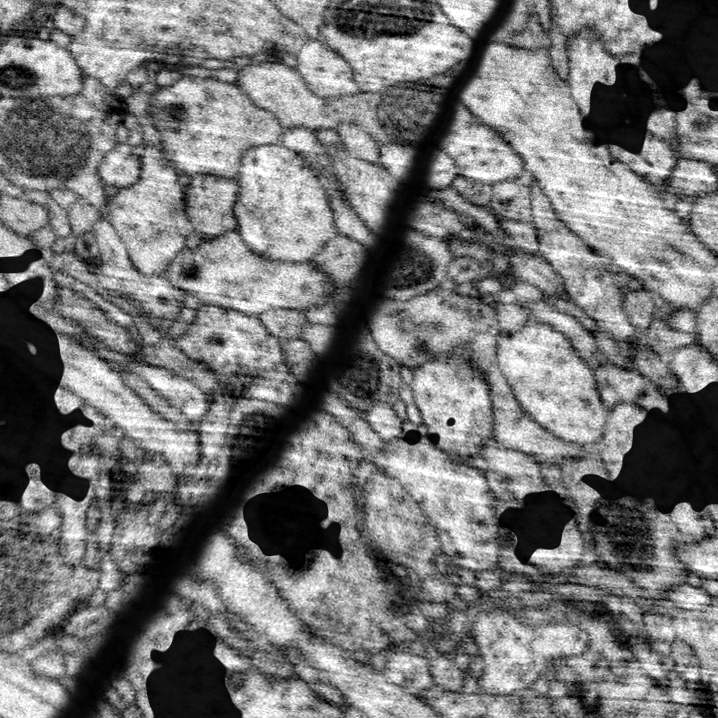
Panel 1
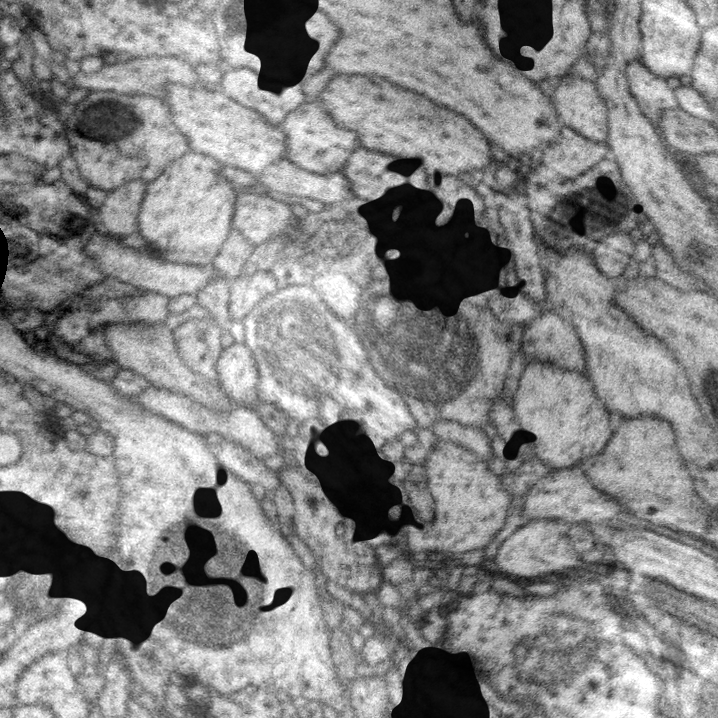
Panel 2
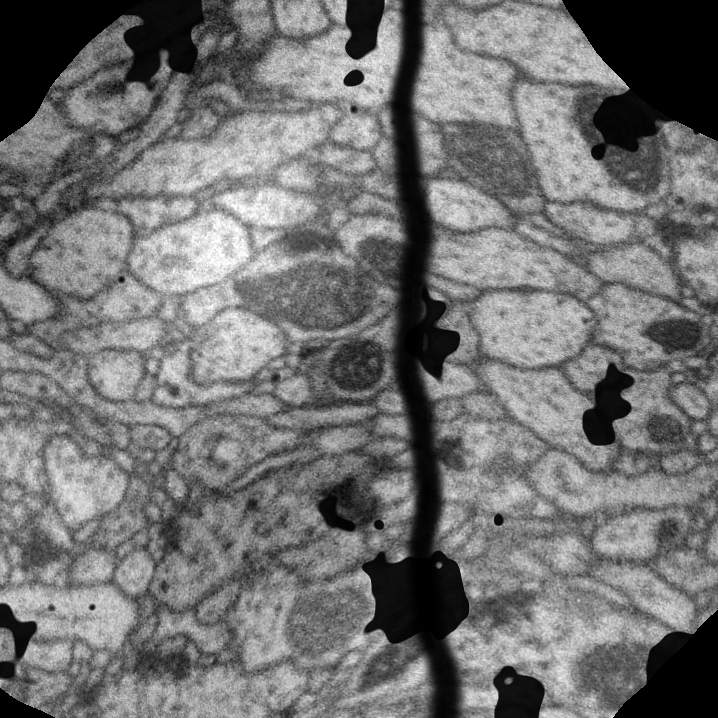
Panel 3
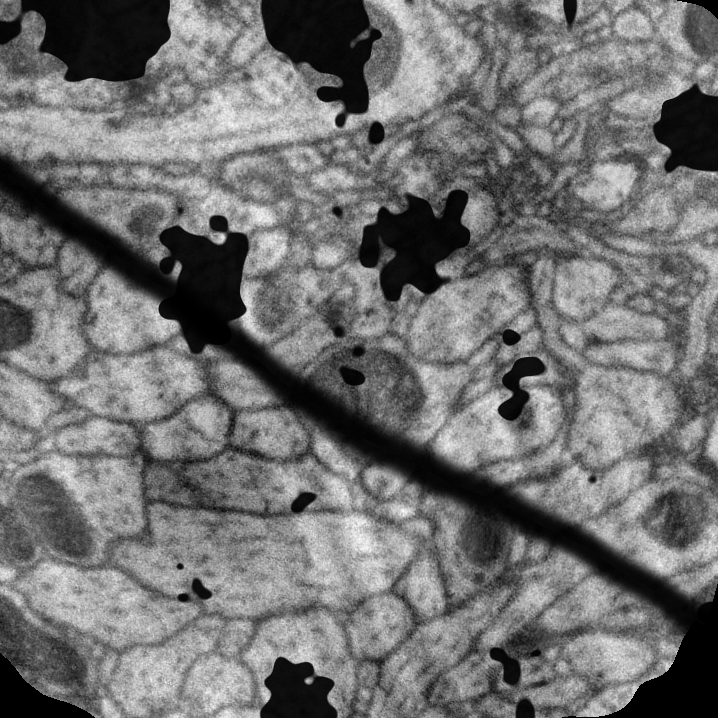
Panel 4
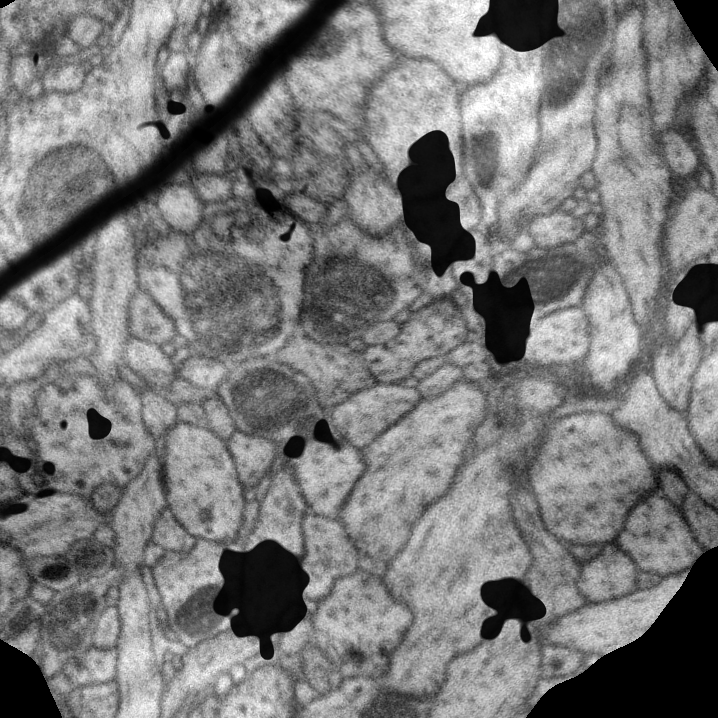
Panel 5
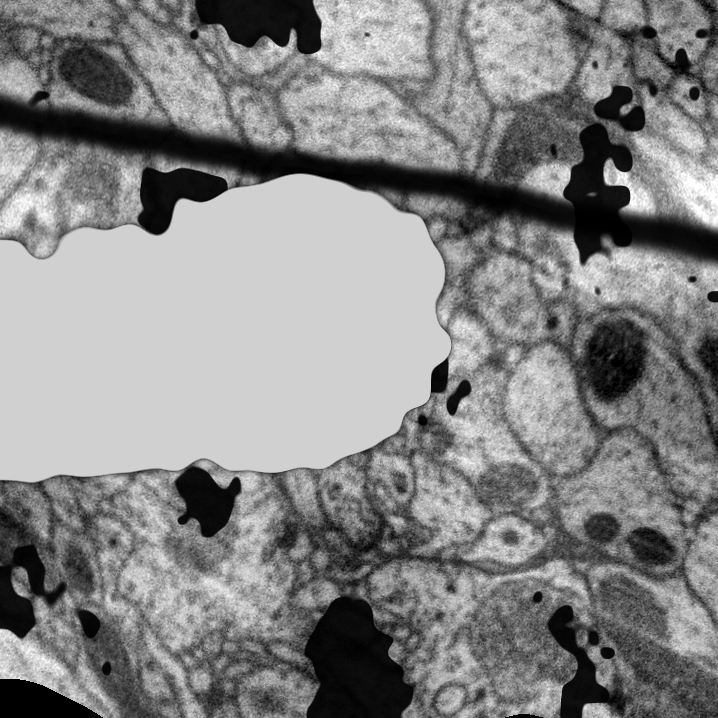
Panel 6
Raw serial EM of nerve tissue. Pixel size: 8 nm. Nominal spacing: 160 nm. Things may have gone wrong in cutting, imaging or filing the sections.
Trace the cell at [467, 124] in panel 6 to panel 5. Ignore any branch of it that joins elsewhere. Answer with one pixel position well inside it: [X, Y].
[548, 592]

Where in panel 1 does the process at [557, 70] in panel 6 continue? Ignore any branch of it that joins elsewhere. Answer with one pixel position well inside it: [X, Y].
[622, 0]

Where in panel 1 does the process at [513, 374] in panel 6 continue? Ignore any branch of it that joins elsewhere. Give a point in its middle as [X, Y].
[550, 382]

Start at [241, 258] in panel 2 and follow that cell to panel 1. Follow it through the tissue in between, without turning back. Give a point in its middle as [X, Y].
[340, 259]

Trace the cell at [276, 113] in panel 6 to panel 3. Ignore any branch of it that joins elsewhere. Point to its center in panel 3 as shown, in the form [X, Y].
[591, 224]

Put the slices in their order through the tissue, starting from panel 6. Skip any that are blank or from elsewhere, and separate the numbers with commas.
6, 5, 2, 4, 3, 1

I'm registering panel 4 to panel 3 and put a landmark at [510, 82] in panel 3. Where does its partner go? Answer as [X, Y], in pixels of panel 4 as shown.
[170, 572]

